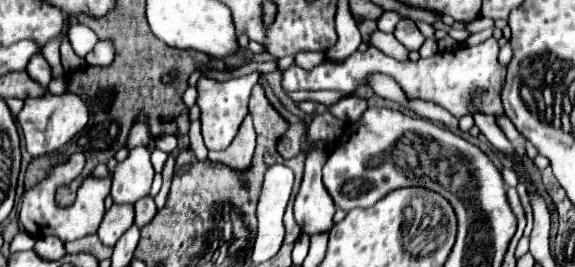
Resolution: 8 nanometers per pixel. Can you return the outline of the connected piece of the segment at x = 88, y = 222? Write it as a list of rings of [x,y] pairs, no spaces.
[[[71,154],[65,162],[53,166],[53,170],[49,172],[47,178],[43,178],[37,186],[29,188],[23,196],[23,202],[21,202],[21,212],[19,212],[19,220],[21,224],[25,226],[25,230],[33,236],[33,238],[41,238],[41,236],[57,236],[61,238],[63,242],[69,242],[69,240],[77,240],[77,238],[83,238],[87,234],[95,234],[97,228],[99,228],[99,222],[105,214],[105,206],[103,206],[103,200],[105,196],[109,194],[109,188],[111,188],[111,180],[109,178],[93,178],[93,176],[87,176],[83,180],[83,184],[79,186],[77,190],[77,198],[71,206],[59,206],[55,202],[55,192],[59,186],[63,184],[69,184],[71,180],[75,180],[83,166],[86,164],[85,156],[79,156],[79,154]]]

